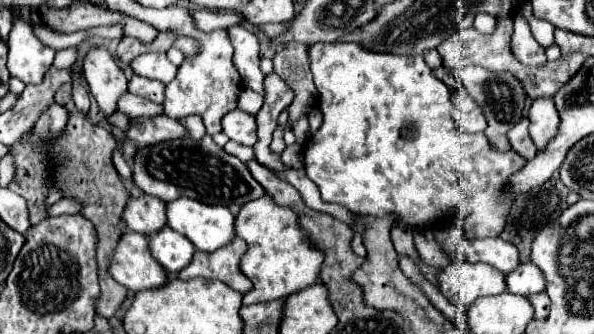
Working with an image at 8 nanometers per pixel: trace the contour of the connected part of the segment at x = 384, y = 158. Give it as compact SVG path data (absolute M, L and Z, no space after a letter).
M315 43L313 47L309 47L309 57L311 57L311 71L313 71L313 77L315 77L317 91L319 91L321 107L323 107L323 125L319 127L319 131L315 135L309 137L309 141L305 145L305 151L303 151L303 157L305 157L305 171L307 171L309 179L319 187L322 200L341 204L352 212L360 214L385 215L385 213L397 213L397 217L403 223L407 223L409 227L425 227L437 213L457 209L461 213L459 217L463 219L465 237L469 237L469 239L499 237L499 233L503 231L509 207L511 207L511 201L501 199L501 189L505 187L507 179L517 169L521 169L521 165L525 165L525 159L521 155L517 155L515 151L507 151L507 153L493 151L487 143L484 131L477 133L461 131L459 123L457 123L461 111L453 111L455 103L453 103L451 91L437 77L433 77L433 71L427 67L427 63L423 61L421 55L373 53L373 51L365 51L357 43Z

